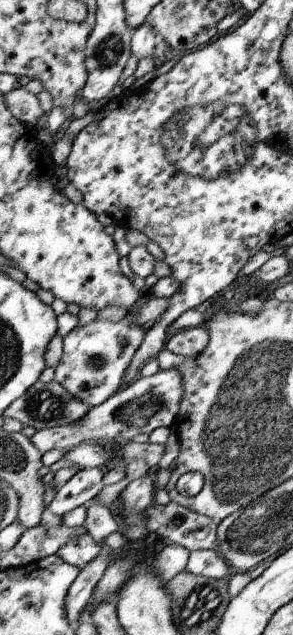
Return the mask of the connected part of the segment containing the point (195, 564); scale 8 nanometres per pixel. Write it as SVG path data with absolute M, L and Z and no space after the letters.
M209 549L190 551L186 570L191 574L212 579L225 579L233 574L230 566L220 554Z

